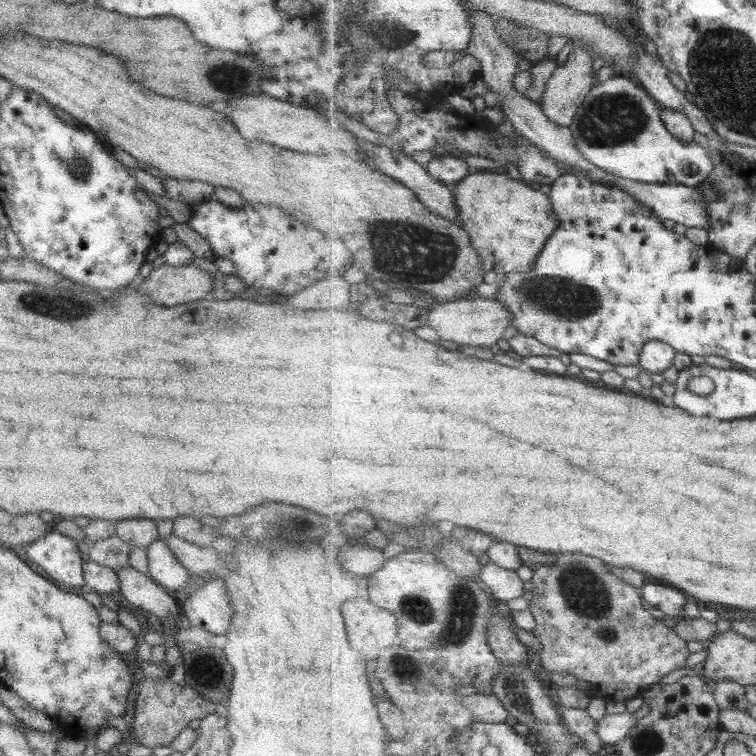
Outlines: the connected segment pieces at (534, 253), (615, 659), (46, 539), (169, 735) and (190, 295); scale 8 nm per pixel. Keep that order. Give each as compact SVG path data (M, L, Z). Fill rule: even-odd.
M475 170L458 184L454 194L456 195L456 203L458 203L458 211L460 211L460 222L471 234L473 245L479 250L480 256L484 260L484 268L488 272L494 271L500 278L512 274L512 272L534 270L548 240L562 226L552 197L541 192L536 185L527 184L518 174L513 172L507 174L492 170Z
M564 554L558 564L542 566L538 571L535 572L535 577L532 580L534 584L534 598L530 602L530 609L536 619L536 630L535 636L544 645L542 652L535 655L537 659L542 660L544 667L552 673L566 672L568 674L574 675L578 681L585 682L586 684L594 684L599 686L600 691L603 695L613 698L614 694L618 694L620 689L628 688L629 697L642 697L646 690L650 690L654 684L660 683L662 678L666 678L668 674L672 674L674 670L680 670L680 668L686 668L690 664L690 659L692 658L691 647L689 646L690 639L684 639L680 636L676 628L670 628L664 619L658 619L654 617L654 614L650 614L644 606L645 597L642 595L641 590L638 590L634 586L630 586L626 580L622 580L622 576L616 576L612 574L612 570L608 568L608 564L600 558L590 558L586 554Z
M55 531L30 543L26 548L28 560L38 564L54 580L64 582L66 586L80 586L85 589L85 563L76 541Z
M164 677L164 679L140 678L136 685L136 710L133 725L129 727L129 740L152 749L169 746L192 720L200 720L209 714L216 713L216 706L217 703L206 700L194 688L173 682L171 677Z
M162 265L147 278L137 281L138 292L146 294L154 304L174 306L209 297L214 288L213 277L195 265Z

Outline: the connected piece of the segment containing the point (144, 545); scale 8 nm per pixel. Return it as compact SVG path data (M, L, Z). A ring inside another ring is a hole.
M126 519L115 524L116 535L127 542L132 549L148 549L152 542L159 540L157 522L150 519Z

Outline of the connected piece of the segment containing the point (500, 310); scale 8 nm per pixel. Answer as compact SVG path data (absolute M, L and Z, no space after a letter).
M451 300L447 303L433 302L430 308L429 325L445 340L452 340L458 344L475 347L497 348L498 342L505 338L508 329L512 327L512 311L502 301L486 300Z

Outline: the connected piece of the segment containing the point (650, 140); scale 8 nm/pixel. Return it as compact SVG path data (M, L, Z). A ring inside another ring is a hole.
M619 72L611 80L596 83L571 128L586 160L616 176L652 184L678 183L698 187L716 170L708 152L719 150L725 158L732 154L725 145L720 148L712 145L711 150L706 150L698 142L681 142L668 130L660 102L637 79Z

